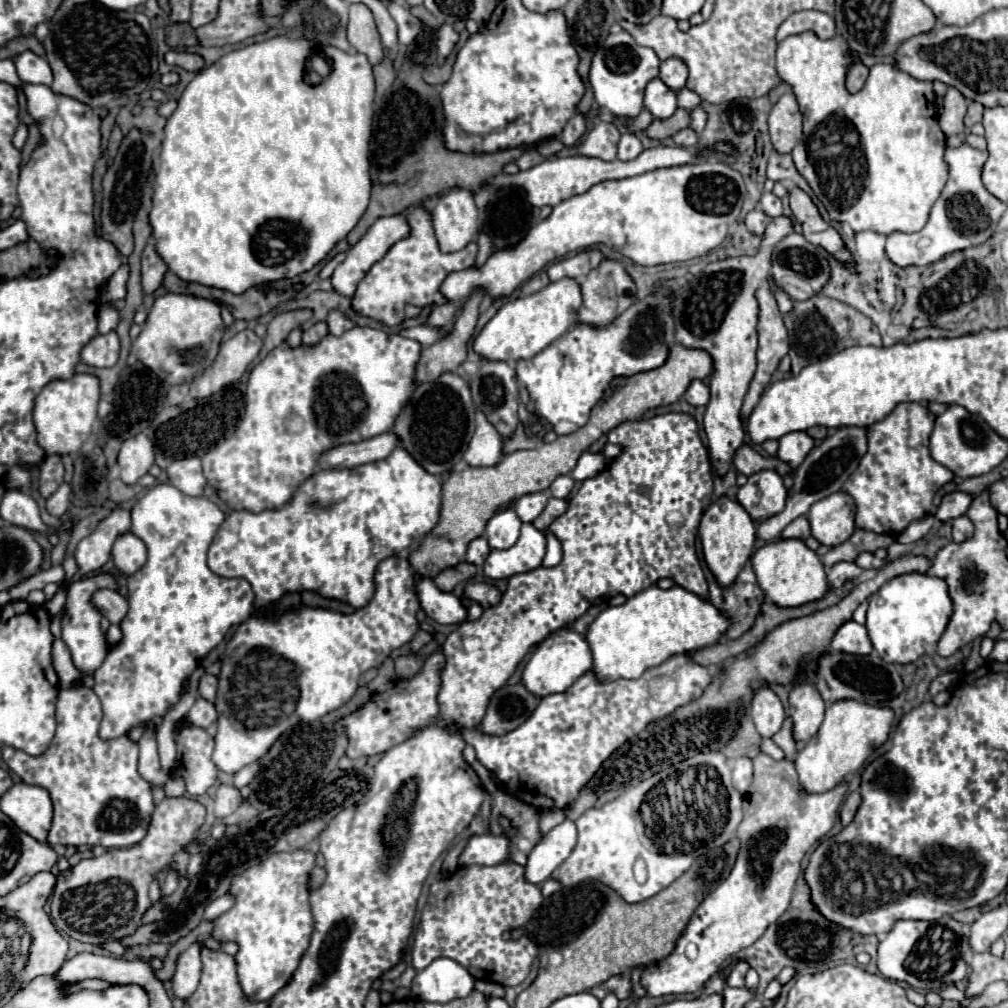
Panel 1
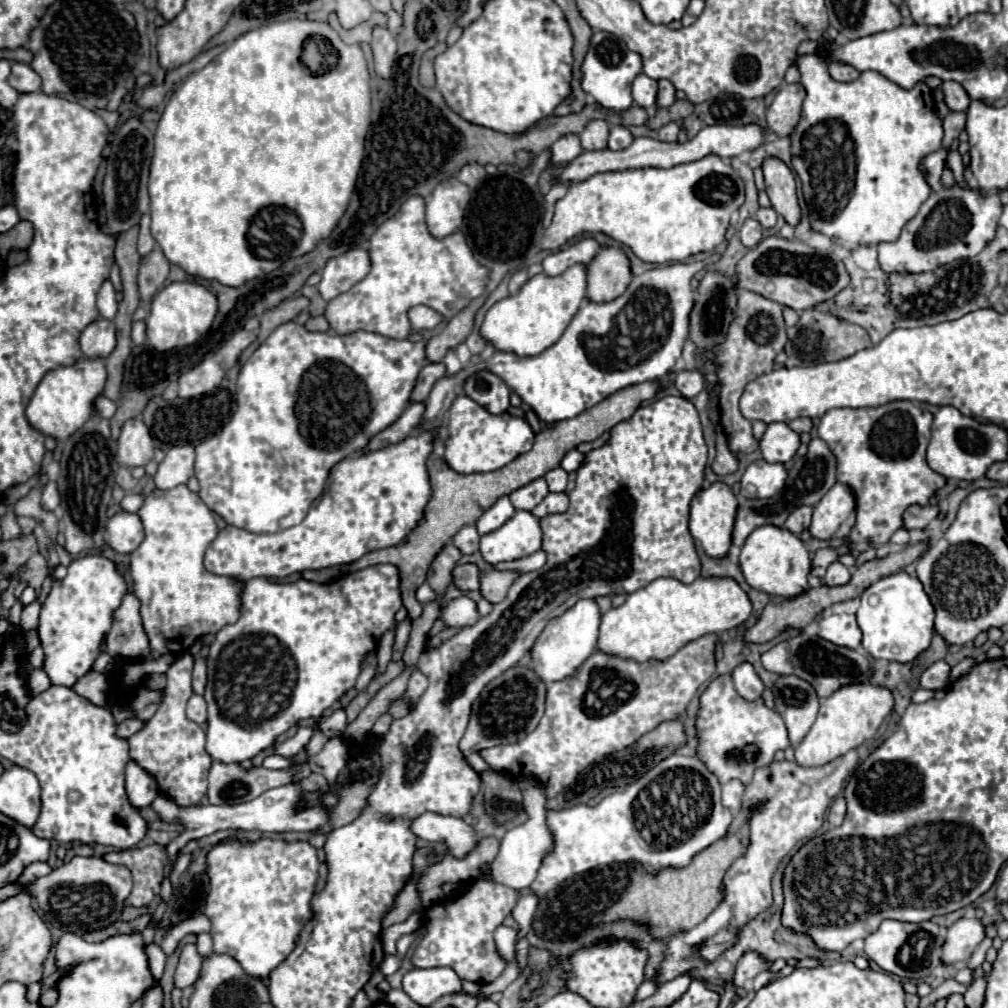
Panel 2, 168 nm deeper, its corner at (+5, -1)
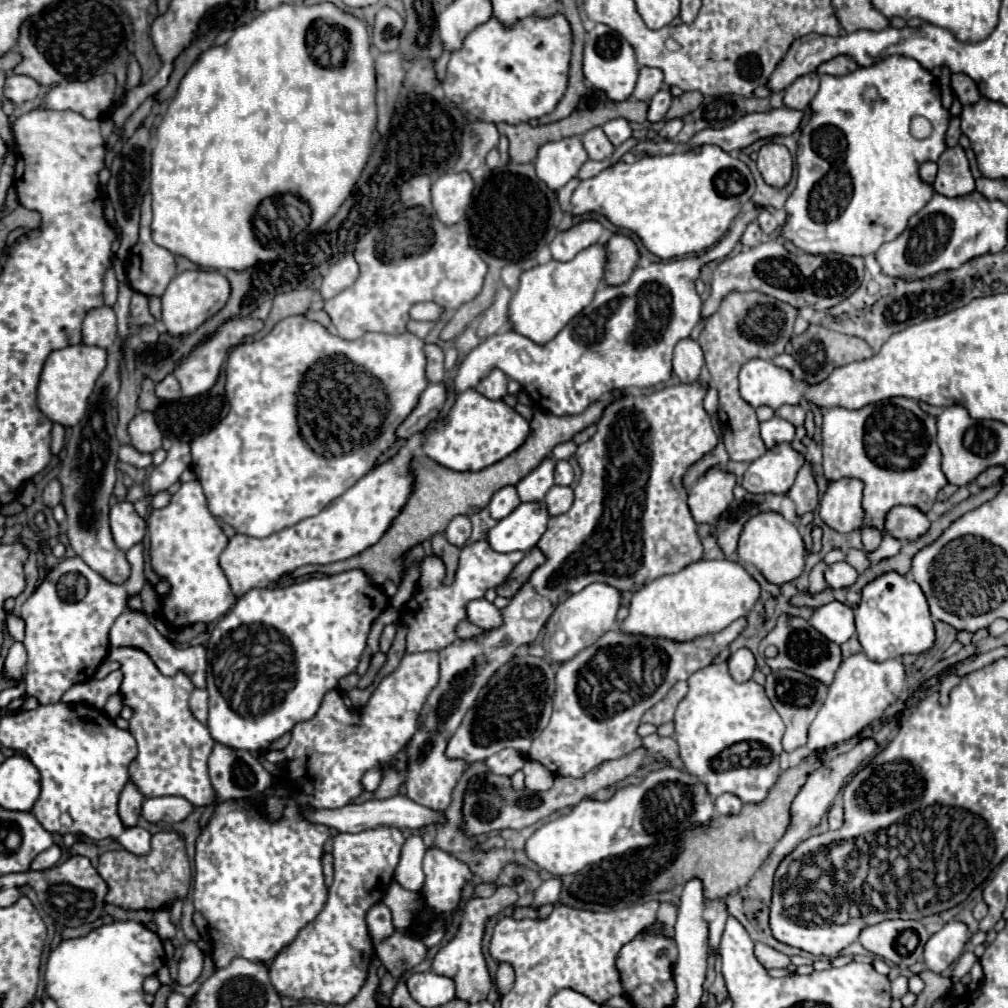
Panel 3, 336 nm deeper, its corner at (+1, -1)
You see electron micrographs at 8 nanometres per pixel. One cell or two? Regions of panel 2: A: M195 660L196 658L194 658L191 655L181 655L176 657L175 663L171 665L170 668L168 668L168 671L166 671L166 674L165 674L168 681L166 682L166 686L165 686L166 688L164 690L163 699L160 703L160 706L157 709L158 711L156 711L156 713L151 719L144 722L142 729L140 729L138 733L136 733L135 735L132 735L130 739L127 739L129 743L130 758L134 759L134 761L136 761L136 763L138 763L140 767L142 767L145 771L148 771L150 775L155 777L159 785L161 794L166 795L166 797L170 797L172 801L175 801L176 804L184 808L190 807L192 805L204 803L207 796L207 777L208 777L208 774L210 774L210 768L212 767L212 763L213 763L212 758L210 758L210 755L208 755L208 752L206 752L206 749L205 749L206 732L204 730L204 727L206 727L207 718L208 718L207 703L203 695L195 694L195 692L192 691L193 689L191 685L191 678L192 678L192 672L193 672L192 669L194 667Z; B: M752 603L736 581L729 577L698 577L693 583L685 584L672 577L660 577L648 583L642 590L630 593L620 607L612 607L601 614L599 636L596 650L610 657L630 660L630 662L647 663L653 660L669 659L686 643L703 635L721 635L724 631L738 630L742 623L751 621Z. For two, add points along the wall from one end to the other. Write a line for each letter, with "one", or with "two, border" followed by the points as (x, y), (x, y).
A: two, border (194, 694), (187, 700), (185, 714), (203, 727)
B: one

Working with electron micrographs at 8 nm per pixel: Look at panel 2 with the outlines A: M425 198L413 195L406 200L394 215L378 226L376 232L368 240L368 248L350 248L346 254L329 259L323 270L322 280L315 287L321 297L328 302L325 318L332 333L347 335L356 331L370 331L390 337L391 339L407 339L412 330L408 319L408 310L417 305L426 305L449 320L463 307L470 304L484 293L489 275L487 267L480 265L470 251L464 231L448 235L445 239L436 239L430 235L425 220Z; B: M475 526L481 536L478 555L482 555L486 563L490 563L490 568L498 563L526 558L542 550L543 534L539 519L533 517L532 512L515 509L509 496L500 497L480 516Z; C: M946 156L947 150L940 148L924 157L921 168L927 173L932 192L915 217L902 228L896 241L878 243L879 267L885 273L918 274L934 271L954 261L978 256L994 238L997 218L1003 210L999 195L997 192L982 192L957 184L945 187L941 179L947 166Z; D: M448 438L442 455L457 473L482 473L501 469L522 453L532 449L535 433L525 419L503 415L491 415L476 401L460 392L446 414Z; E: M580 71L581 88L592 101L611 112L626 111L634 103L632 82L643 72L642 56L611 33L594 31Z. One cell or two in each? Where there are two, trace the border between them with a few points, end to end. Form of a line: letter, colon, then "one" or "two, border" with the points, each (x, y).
A: two, border (368, 248), (369, 271), (358, 282), (328, 302)
B: two, border (516, 509), (513, 515), (497, 529), (481, 536)
C: one
D: one
E: one

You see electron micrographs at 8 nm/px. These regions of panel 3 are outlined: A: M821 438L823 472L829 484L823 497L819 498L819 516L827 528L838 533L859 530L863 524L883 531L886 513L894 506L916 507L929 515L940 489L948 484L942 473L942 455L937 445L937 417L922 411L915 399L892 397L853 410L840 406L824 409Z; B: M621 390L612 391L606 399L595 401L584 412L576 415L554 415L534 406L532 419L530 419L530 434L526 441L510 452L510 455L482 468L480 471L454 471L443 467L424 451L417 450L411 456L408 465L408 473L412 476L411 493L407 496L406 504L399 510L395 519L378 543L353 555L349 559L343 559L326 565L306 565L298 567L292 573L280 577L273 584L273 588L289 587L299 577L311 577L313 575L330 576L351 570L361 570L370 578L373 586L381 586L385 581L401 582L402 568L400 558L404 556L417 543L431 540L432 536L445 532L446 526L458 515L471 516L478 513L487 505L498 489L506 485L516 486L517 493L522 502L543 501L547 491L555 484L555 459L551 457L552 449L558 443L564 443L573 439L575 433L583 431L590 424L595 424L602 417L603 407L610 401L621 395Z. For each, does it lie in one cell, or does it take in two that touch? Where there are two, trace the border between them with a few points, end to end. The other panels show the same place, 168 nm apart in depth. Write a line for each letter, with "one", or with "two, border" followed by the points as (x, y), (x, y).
A: two, border (829, 482), (843, 476), (852, 476), (863, 483), (861, 507), (864, 511), (864, 523)
B: two, border (550, 456), (546, 456), (514, 485)

